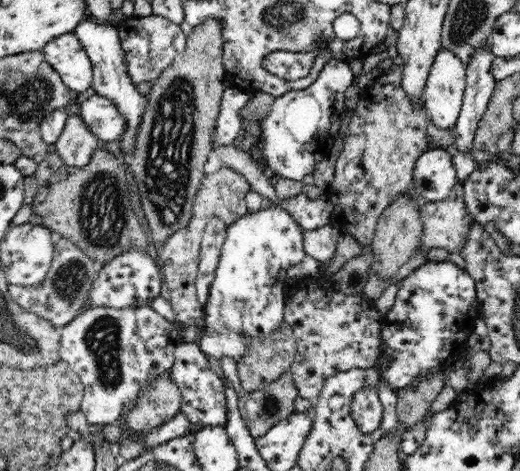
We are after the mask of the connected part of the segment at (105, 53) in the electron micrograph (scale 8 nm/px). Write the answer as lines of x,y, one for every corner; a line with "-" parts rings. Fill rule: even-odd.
91,17
85,18
83,22
79,22
77,26
72,30
72,33
77,37
77,40
82,44
82,49
89,57
91,66
93,68
93,82
92,88
99,95
103,95
117,105
121,115
125,117
127,121
127,128
125,128
125,134
121,138
122,149
125,152
127,158
132,151
132,144
134,143
134,136
138,129
143,111
146,109
147,97
139,95
137,93
137,86
133,85
129,81
129,77
125,75
124,60
119,42
117,30
114,25
103,24

